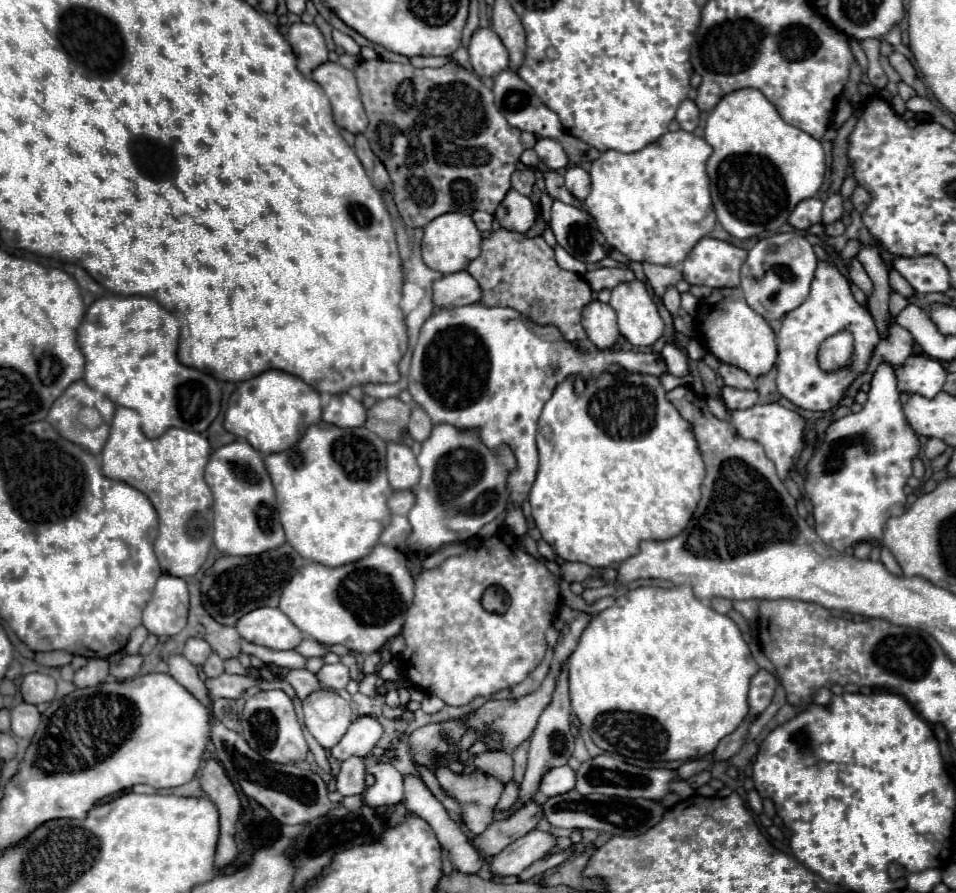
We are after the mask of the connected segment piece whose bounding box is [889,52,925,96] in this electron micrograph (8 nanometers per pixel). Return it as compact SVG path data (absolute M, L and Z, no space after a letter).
M893 52L893 54L889 56L889 64L895 68L895 72L901 76L901 80L903 80L905 84L909 84L911 88L915 88L919 96L925 96L925 86L923 86L923 82L917 78L915 68L911 66L911 62L909 62L903 54Z

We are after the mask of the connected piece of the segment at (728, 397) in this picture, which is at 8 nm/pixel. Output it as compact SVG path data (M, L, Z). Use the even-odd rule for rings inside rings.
M723 386L721 388L721 398L723 398L727 410L733 412L733 410L751 408L757 402L757 392L755 390L737 390L737 388L731 388L731 386Z

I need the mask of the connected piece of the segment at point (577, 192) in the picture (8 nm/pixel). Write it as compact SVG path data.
M573 166L565 172L565 186L567 190L577 198L577 200L585 200L591 188L591 178L589 172L583 170L581 166Z

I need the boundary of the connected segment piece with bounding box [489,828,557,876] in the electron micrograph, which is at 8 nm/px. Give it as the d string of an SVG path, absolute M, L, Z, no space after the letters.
M535 828L525 836L521 836L519 840L515 840L513 844L509 844L501 854L497 854L489 870L503 876L509 876L509 874L517 876L533 862L549 856L555 842L557 838L551 832L543 832Z

